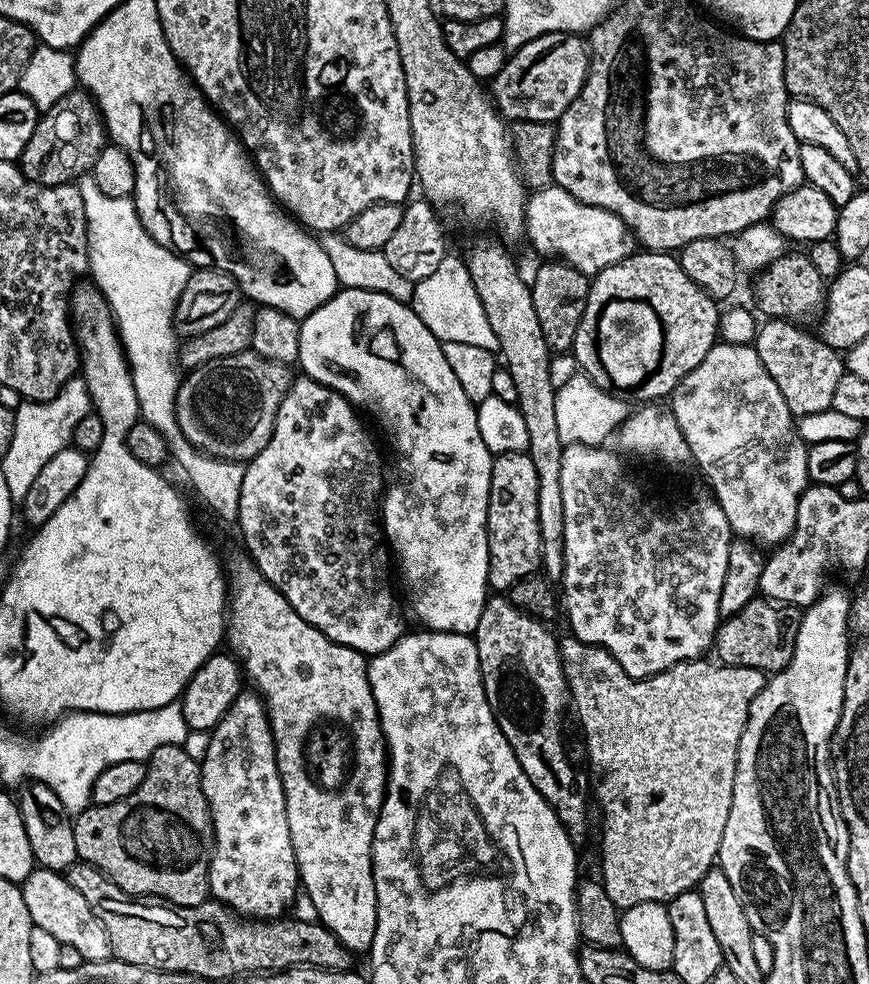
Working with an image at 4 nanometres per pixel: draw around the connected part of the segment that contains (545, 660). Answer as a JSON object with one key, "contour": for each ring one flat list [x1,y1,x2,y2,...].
{"contour":[[496,594,484,601,482,618,478,618,474,639,486,698,500,721,506,742,510,742,526,778,534,782,534,790,546,798,546,802,564,823,573,844,580,846,583,845,583,832,588,828,590,796,576,788,576,768,564,749,564,711,570,708,570,693,568,679,564,677,564,667,560,661,560,640,548,628,551,627,545,621,534,619,530,614,514,607,503,595]]}

